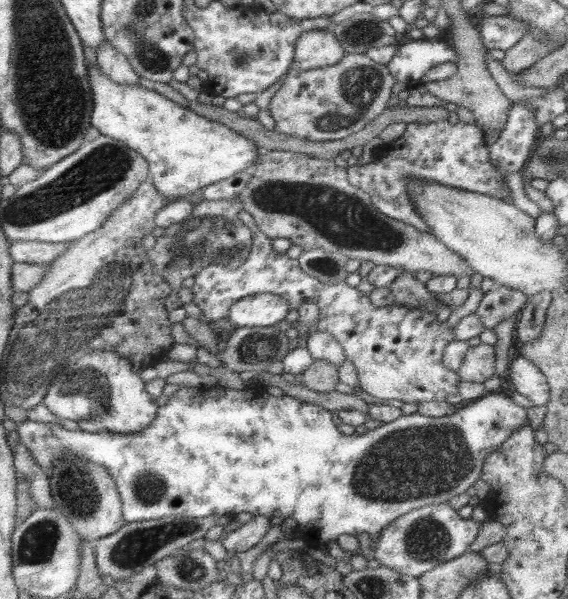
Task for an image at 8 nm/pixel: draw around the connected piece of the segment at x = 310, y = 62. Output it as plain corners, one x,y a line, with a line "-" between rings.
310,31
298,43
296,66
306,71
322,69
340,63
347,54
335,31

